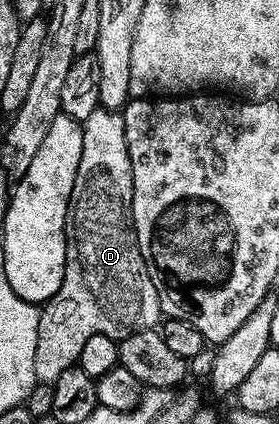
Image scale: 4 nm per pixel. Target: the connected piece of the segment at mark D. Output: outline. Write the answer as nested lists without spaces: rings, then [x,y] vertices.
[[[100,107],[96,111],[92,111],[92,115],[88,115],[86,121],[81,122],[81,127],[84,151],[80,151],[80,167],[76,167],[76,183],[72,183],[72,195],[66,212],[66,266],[64,267],[64,279],[60,283],[60,291],[56,291],[54,298],[41,306],[40,331],[36,339],[36,379],[39,383],[53,383],[60,375],[60,371],[75,365],[80,350],[84,347],[84,342],[92,339],[92,335],[108,335],[113,341],[119,342],[136,331],[155,328],[164,317],[158,292],[152,283],[152,275],[148,275],[146,260],[140,251],[140,243],[136,239],[136,231],[134,230],[134,220],[132,219],[132,195],[134,194],[132,163],[128,159],[128,139],[124,135],[124,119],[121,112]]]

